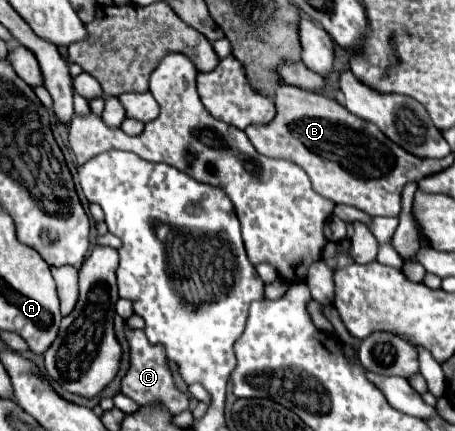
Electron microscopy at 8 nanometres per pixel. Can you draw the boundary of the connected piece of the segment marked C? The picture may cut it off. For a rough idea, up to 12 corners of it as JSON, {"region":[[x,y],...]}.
{"region":[[124,326],[130,366],[122,394],[158,400],[172,414],[190,398],[178,390],[166,350]]}

